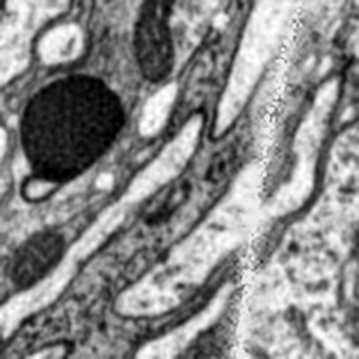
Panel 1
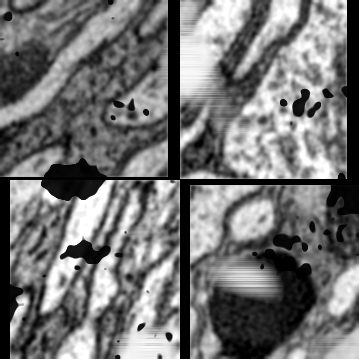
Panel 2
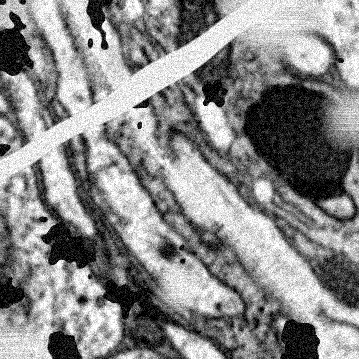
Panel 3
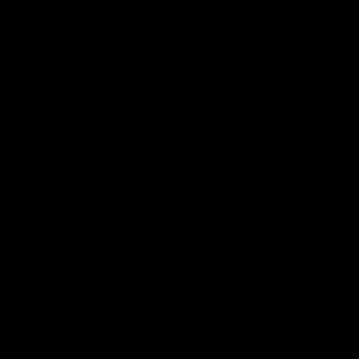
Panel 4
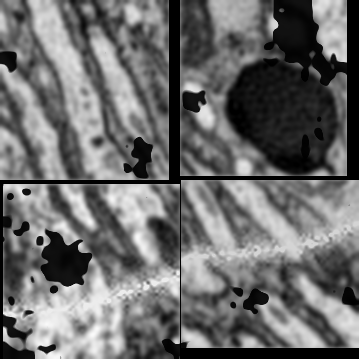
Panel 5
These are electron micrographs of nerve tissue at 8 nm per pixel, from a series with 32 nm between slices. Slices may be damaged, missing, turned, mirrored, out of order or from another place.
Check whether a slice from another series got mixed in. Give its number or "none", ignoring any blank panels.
none

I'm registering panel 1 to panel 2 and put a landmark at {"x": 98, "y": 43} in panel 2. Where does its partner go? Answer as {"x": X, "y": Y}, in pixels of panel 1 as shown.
{"x": 109, "y": 233}

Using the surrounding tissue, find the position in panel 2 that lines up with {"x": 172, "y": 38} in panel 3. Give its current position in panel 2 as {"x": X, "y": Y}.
{"x": 14, "y": 222}

